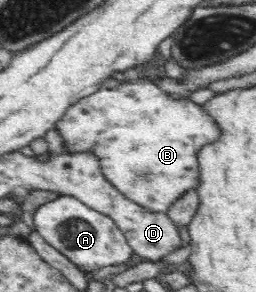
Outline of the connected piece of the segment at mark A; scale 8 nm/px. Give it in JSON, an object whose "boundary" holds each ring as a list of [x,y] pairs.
{"boundary":[[[61,194],[55,205],[43,205],[35,213],[35,227],[49,245],[55,247],[89,275],[111,265],[117,267],[126,264],[135,255],[125,234],[118,229],[113,219],[85,205],[79,198],[69,197],[68,194]]]}

